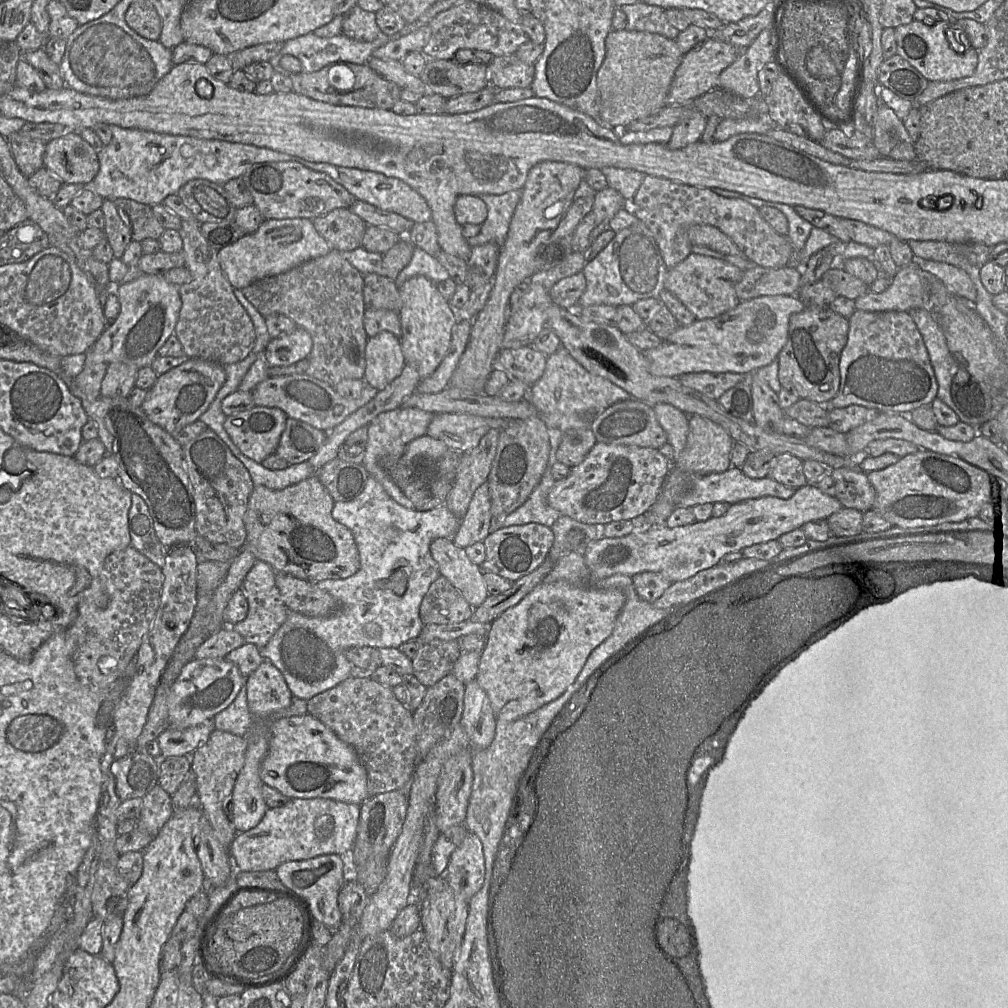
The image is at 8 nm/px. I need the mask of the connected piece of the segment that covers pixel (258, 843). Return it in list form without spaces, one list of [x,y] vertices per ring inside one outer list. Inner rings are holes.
[[[292,798],[287,804],[269,808],[254,828],[237,833],[228,848],[236,871],[275,870],[288,861],[307,860],[320,855],[352,852],[360,821],[360,805],[326,798]]]

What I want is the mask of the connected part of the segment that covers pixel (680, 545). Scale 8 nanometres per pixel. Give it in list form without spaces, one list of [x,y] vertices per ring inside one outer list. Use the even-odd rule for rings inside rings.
[[[806,484],[796,489],[788,499],[765,496],[732,504],[719,518],[711,517],[703,522],[695,521],[675,528],[647,526],[621,538],[587,540],[585,562],[591,574],[598,579],[615,574],[633,576],[649,571],[660,573],[673,583],[717,565],[728,553],[777,540],[808,522],[826,520],[842,507],[836,497],[823,493],[816,484]]]

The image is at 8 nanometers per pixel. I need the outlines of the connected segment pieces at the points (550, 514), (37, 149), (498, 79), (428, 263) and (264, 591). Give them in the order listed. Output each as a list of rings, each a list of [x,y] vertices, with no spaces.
[[[549,466],[545,470],[540,483],[534,489],[523,505],[504,518],[492,517],[492,531],[513,525],[525,525],[536,523],[551,528],[554,522],[561,516],[560,512],[548,504],[549,490],[556,480],[550,472]]]
[[[19,132],[13,133],[7,140],[12,156],[24,176],[28,178],[44,167],[45,142],[25,137]]]
[[[515,55],[495,57],[487,65],[489,86],[496,90],[530,88],[534,79],[534,65],[520,61]]]
[[[415,246],[410,263],[400,272],[395,282],[400,287],[408,279],[418,275],[427,277],[435,284],[450,278],[448,271],[434,256]]]
[[[256,560],[255,563],[253,564],[253,566],[251,567],[251,569],[249,570],[249,572],[247,573],[247,575],[245,576],[242,586],[241,586],[241,590],[244,592],[247,601],[248,601],[248,613],[247,616],[245,617],[244,620],[242,620],[241,622],[238,622],[237,624],[233,625],[233,626],[227,626],[227,627],[232,627],[235,631],[237,631],[246,642],[248,643],[252,643],[255,646],[257,646],[259,649],[262,648],[263,646],[265,646],[269,640],[272,638],[272,636],[275,634],[275,632],[279,629],[279,627],[284,623],[284,621],[286,620],[287,617],[287,613],[288,613],[288,608],[285,606],[284,601],[282,599],[282,596],[280,594],[279,589],[276,587],[275,585],[275,571],[274,569],[266,562],[264,561],[260,561],[260,560]]]

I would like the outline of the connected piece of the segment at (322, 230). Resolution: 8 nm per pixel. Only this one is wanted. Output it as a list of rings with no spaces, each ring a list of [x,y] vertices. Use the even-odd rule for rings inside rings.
[[[349,208],[334,209],[312,222],[332,250],[345,252],[362,247],[367,224]]]

